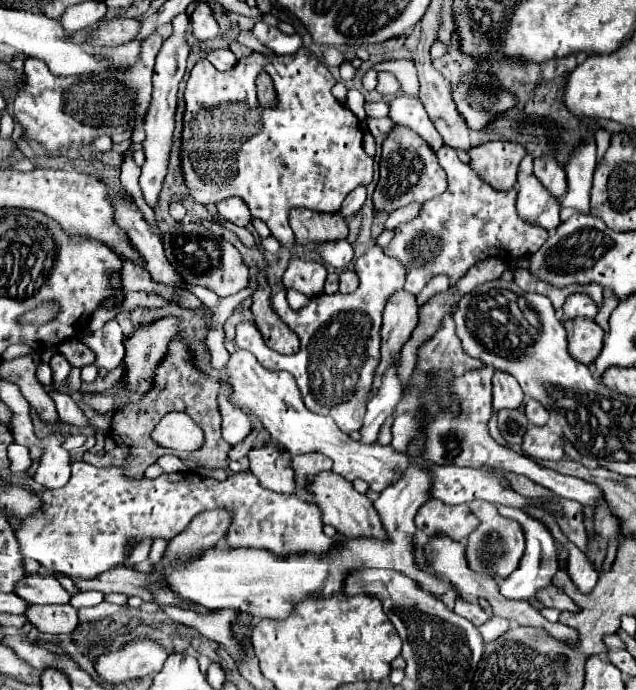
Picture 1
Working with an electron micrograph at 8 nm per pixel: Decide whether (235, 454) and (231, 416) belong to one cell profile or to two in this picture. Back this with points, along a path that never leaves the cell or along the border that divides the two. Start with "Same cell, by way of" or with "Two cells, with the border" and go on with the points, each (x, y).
Two cells, with the border (232, 446), (236, 446), (236, 444), (242, 442), (242, 440), (244, 440), (246, 436), (249, 436), (255, 429)

